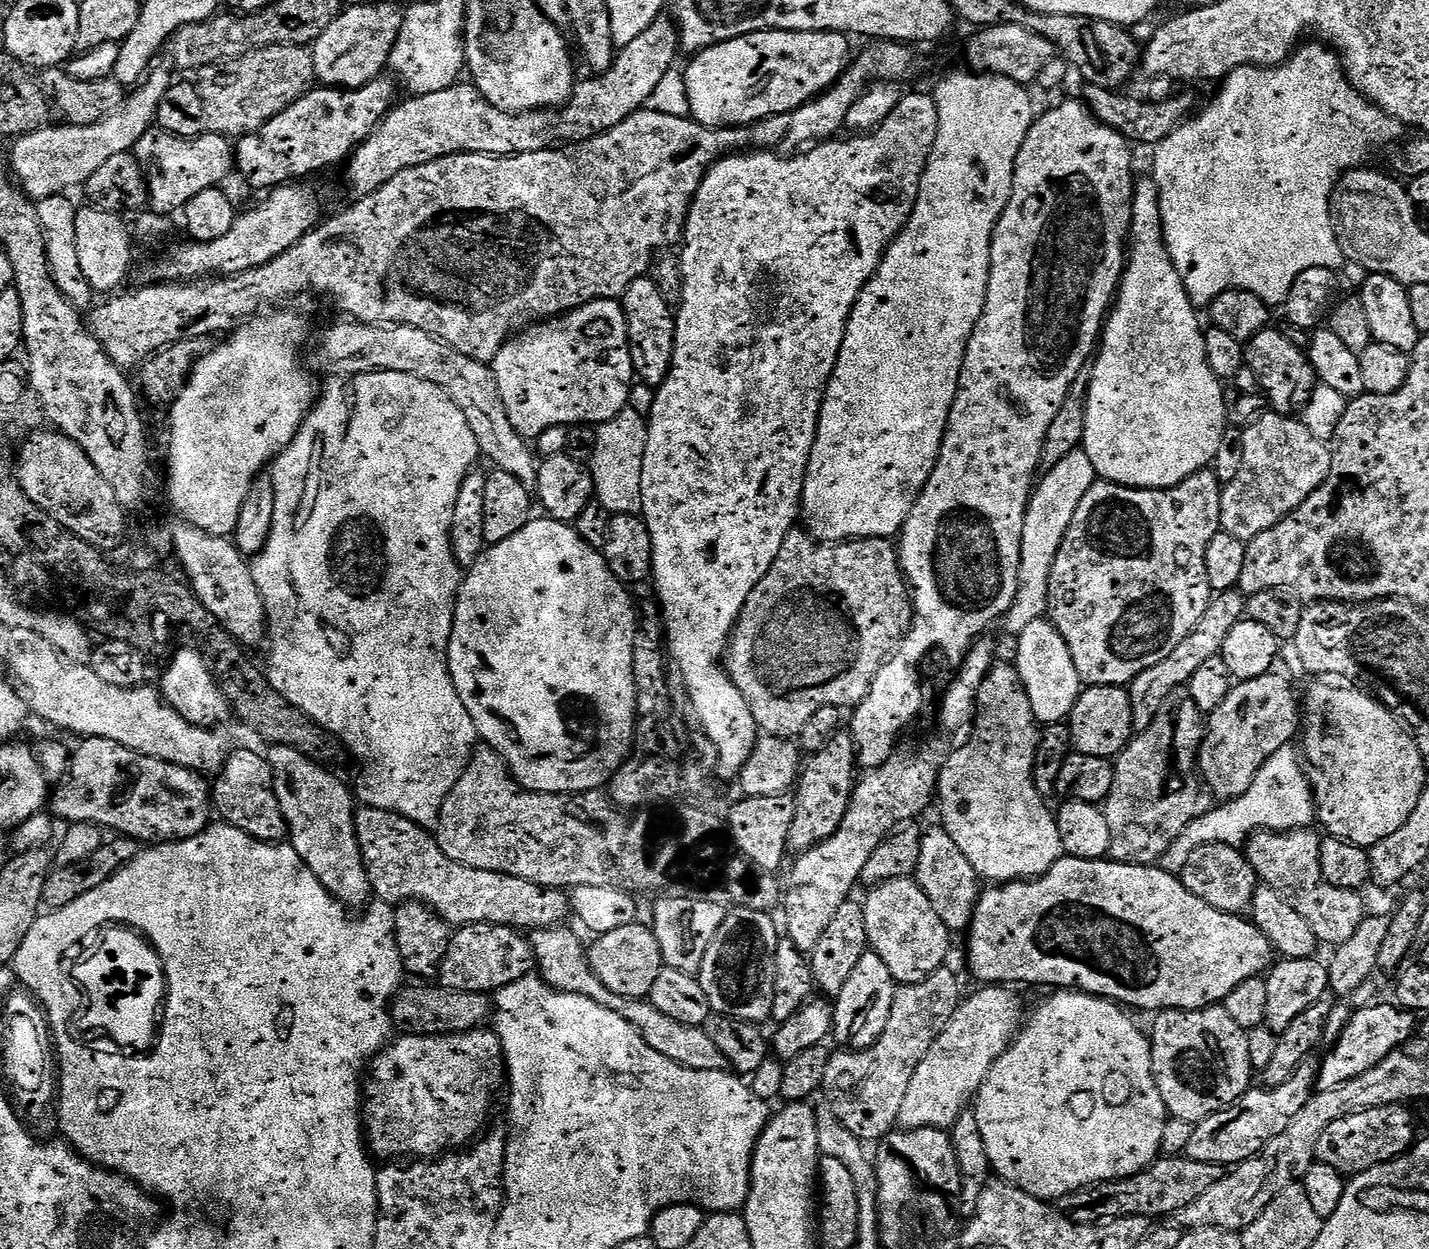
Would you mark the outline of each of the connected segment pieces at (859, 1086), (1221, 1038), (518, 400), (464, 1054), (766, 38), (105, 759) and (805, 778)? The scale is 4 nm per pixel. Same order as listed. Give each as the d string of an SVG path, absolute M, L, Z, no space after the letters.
M940 968L917 984L897 987L890 1018L886 1018L886 1030L882 1030L874 1046L860 1052L836 1050L829 1055L822 1087L822 1095L828 1099L827 1111L833 1112L837 1122L860 1140L879 1142L899 1125L910 1078L914 1078L918 1062L934 1046L934 1038L946 1030L946 1022L950 1022L962 999L960 980L950 968Z
M1223 1006L1198 1010L1170 1008L1155 1013L1153 1020L1156 1021L1152 1024L1152 1032L1150 1031L1152 1077L1171 1119L1190 1122L1193 1126L1201 1124L1253 1087L1254 1069L1250 1062L1248 1032L1231 1021Z
M591 300L573 312L567 313L563 318L553 318L543 321L523 332L518 336L513 336L507 340L498 350L498 354L492 359L490 365L494 378L498 382L498 394L502 394L502 406L506 406L506 414L510 418L510 426L518 430L518 434L525 438L535 438L541 436L546 430L551 428L562 428L565 426L575 426L577 424L587 424L589 426L599 426L614 418L623 408L629 407L628 395L632 392L634 385L634 373L632 370L632 359L628 349L628 327L624 317L624 309L614 300Z
M492 1030L463 1032L453 1036L405 1036L393 1039L383 1052L373 1056L370 1061L370 1075L362 1088L362 1127L366 1137L366 1147L373 1157L380 1162L392 1162L397 1158L436 1158L449 1150L460 1150L471 1145L485 1131L484 1123L488 1120L488 1111L492 1108L492 1099L496 1091L501 1091L505 1079L504 1054L500 1051L500 1037Z
M769 30L767 32L755 32L749 36L739 36L733 40L703 48L689 59L692 61L689 62L688 69L684 72L684 81L682 81L682 87L688 99L688 116L707 128L743 128L750 124L757 124L760 120L769 120L772 116L781 116L787 112L793 112L795 108L800 108L803 104L808 104L817 96L821 96L844 73L844 69L850 63L848 43L850 43L849 37L843 32L774 32Z
M84 738L79 743L76 753L71 753L66 782L60 784L50 796L50 812L57 821L94 824L104 830L113 828L113 833L128 836L144 846L194 838L209 827L211 820L208 819L214 816L212 789L201 773L165 760L143 756L118 742L103 738Z
M847 731L837 732L822 750L811 753L801 767L799 777L794 785L796 805L794 806L794 823L790 826L788 839L789 853L799 854L826 842L841 825L848 809L852 790L858 780L858 753L856 743Z

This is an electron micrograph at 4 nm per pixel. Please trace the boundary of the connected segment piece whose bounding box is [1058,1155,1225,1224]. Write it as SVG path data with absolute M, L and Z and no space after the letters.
M1187 1155L1183 1156L1164 1156L1152 1161L1152 1165L1148 1168L1142 1169L1138 1174L1134 1174L1125 1180L1112 1180L1108 1184L1093 1184L1091 1188L1084 1188L1081 1192L1073 1192L1071 1196L1064 1196L1058 1202L1058 1208L1063 1215L1067 1216L1069 1220L1073 1220L1075 1224L1103 1224L1106 1220L1117 1220L1123 1216L1146 1216L1155 1218L1155 1216L1172 1216L1175 1217L1186 1206L1190 1206L1190 1202L1198 1202L1198 1198L1202 1194L1206 1194L1206 1190L1210 1190L1210 1186L1214 1186L1222 1177L1224 1177L1225 1169L1218 1164L1211 1164L1210 1162L1194 1162L1189 1160Z

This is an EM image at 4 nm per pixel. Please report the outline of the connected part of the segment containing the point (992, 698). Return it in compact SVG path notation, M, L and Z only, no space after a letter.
M993 663L991 670L988 671L987 678L982 682L980 692L976 696L976 714L970 725L970 731L967 733L967 735L969 734L968 741L949 760L947 757L943 761L938 785L939 823L950 834L950 838L954 838L958 850L962 850L962 854L966 854L966 859L970 862L970 866L974 866L976 875L980 877L981 881L1006 884L1013 880L1031 880L1046 874L1046 870L1050 870L1050 866L1054 866L1054 862L1059 860L1062 855L1060 839L1058 838L1058 826L1056 825L1053 809L1050 810L1044 805L1045 797L1037 788L1036 781L1032 779L1032 767L1036 761L1036 745L1038 743L1038 732L1036 736L1036 731L1038 731L1038 725L1036 719L1032 717L1028 697L1020 686L1020 676L1016 673L1015 667L1011 663Z

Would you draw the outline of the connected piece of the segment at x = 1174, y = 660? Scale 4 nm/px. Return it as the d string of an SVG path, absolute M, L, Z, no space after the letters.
M1239 591L1219 593L1210 602L1206 614L1198 618L1198 626L1194 626L1194 630L1190 630L1186 638L1182 638L1178 650L1174 650L1170 658L1162 658L1162 662L1150 666L1150 670L1142 670L1142 674L1138 674L1138 678L1134 678L1132 683L1127 685L1133 733L1146 730L1146 726L1154 722L1162 702L1166 702L1168 695L1188 681L1209 658L1220 655L1222 642L1226 642L1226 634L1230 634L1230 630L1234 630L1236 623L1245 619L1245 616L1246 600Z

